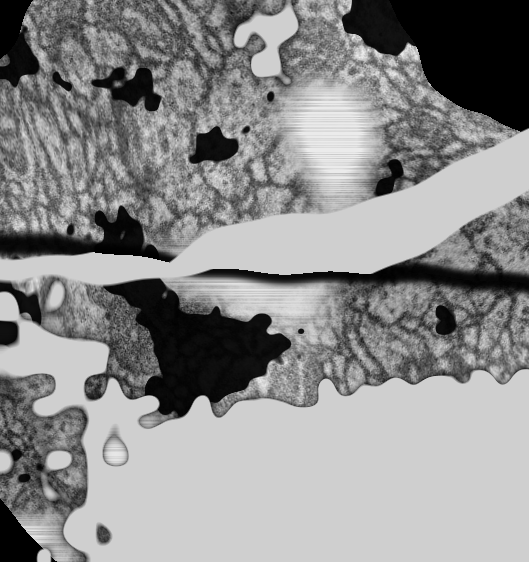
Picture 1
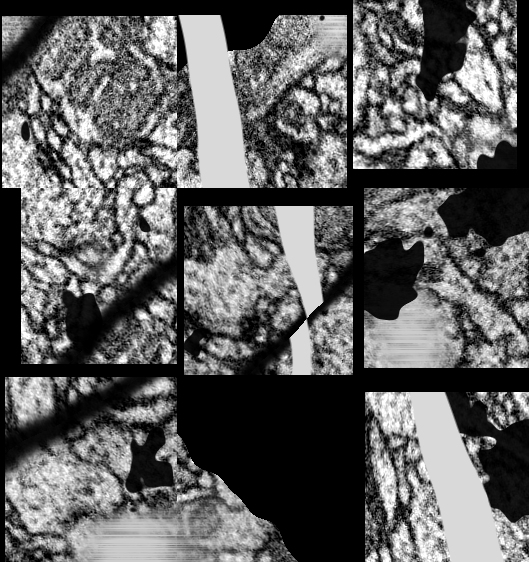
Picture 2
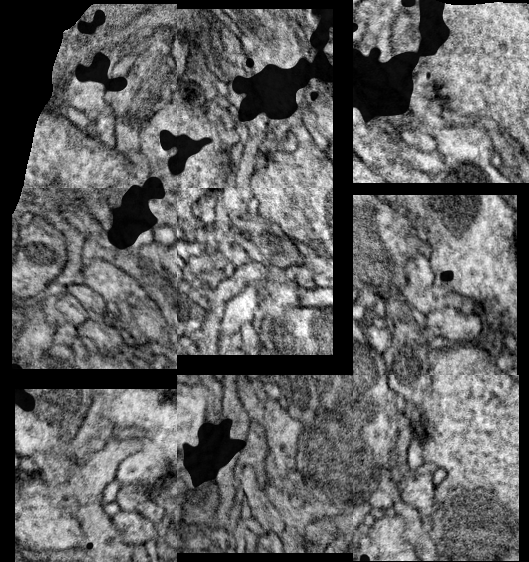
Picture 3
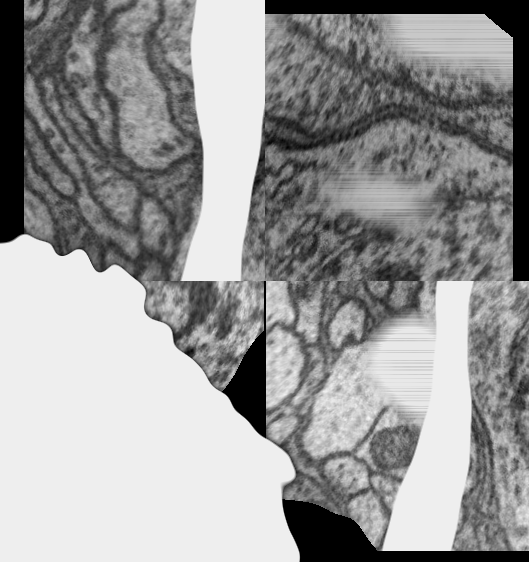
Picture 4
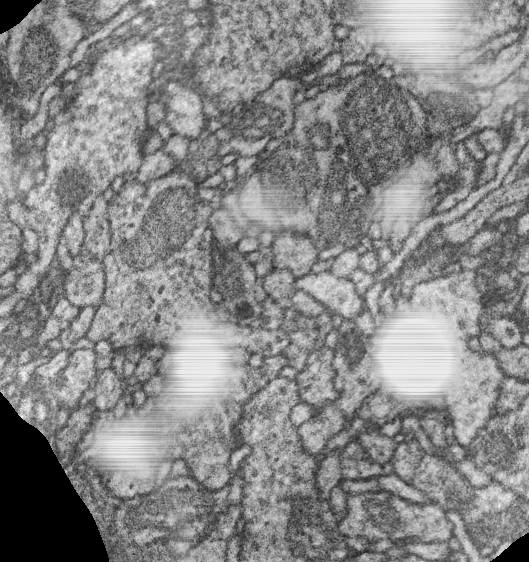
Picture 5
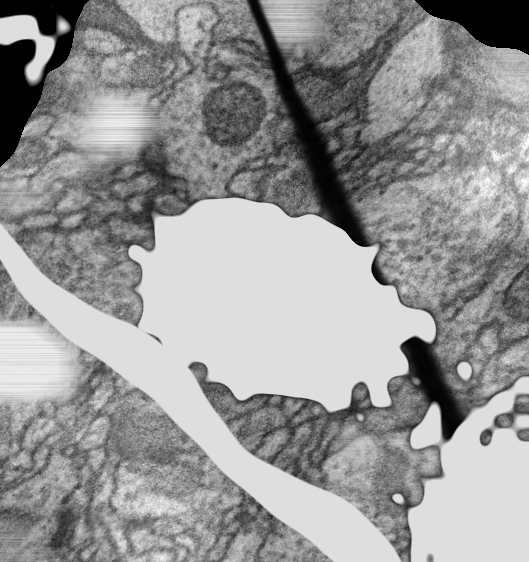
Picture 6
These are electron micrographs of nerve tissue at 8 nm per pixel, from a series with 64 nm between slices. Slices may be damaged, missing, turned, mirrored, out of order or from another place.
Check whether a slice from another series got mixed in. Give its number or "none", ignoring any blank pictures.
4

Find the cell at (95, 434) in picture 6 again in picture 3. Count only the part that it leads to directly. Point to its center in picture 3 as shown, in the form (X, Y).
(384, 495)

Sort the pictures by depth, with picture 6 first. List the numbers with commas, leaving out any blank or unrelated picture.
6, 2, 3, 5, 1

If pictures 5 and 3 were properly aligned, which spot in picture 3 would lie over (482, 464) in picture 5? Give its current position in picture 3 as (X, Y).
(62, 353)

